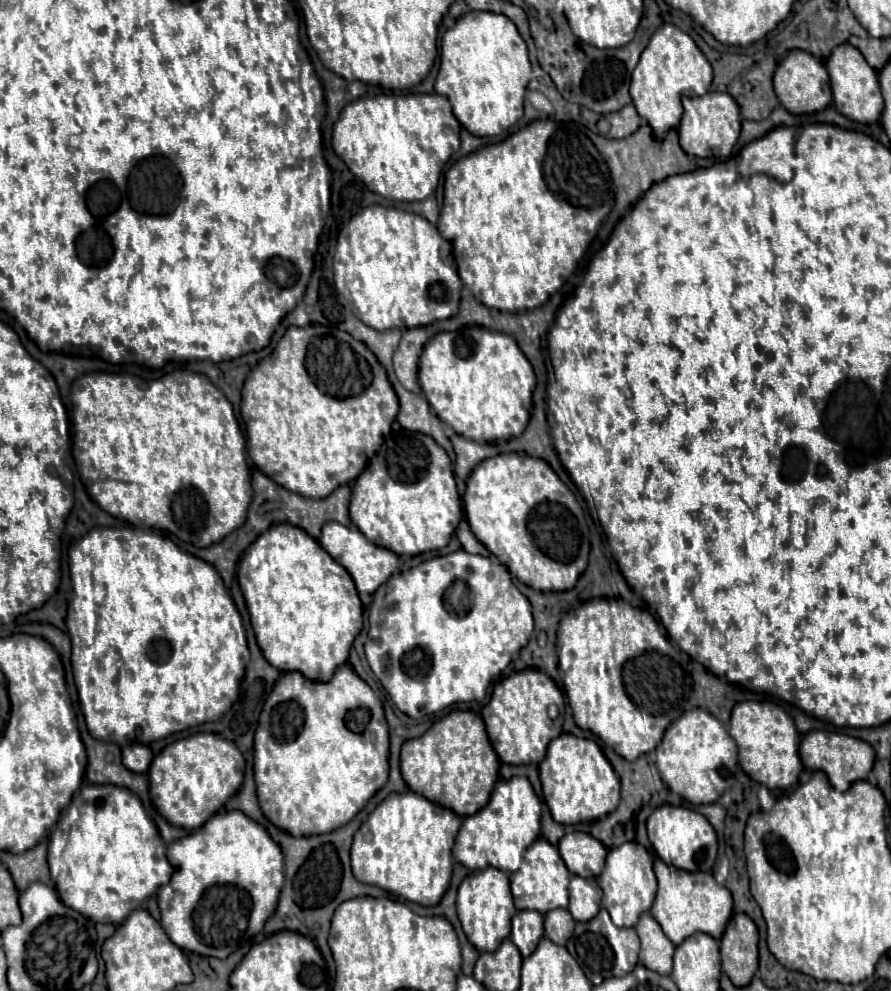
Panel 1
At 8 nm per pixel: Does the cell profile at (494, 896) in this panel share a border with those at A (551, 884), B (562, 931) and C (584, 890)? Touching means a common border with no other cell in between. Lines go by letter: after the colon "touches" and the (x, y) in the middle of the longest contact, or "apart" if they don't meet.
A: touches (511, 892)
B: apart
C: apart

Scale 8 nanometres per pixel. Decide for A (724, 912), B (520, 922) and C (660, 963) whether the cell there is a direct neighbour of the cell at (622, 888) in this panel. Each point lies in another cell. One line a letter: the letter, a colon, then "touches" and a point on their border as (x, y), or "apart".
A: touches (657, 882)
B: apart
C: touches (640, 916)

